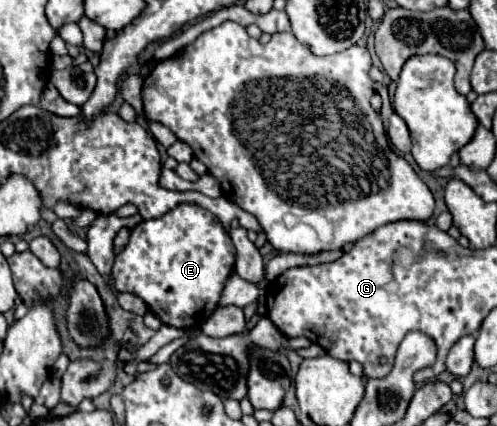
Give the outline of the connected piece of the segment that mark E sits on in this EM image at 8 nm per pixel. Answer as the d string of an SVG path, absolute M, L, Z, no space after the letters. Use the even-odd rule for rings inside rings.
M182 203L164 217L132 229L130 243L116 255L110 287L114 293L138 295L170 327L200 327L218 307L234 263L236 249L222 223L210 211Z

